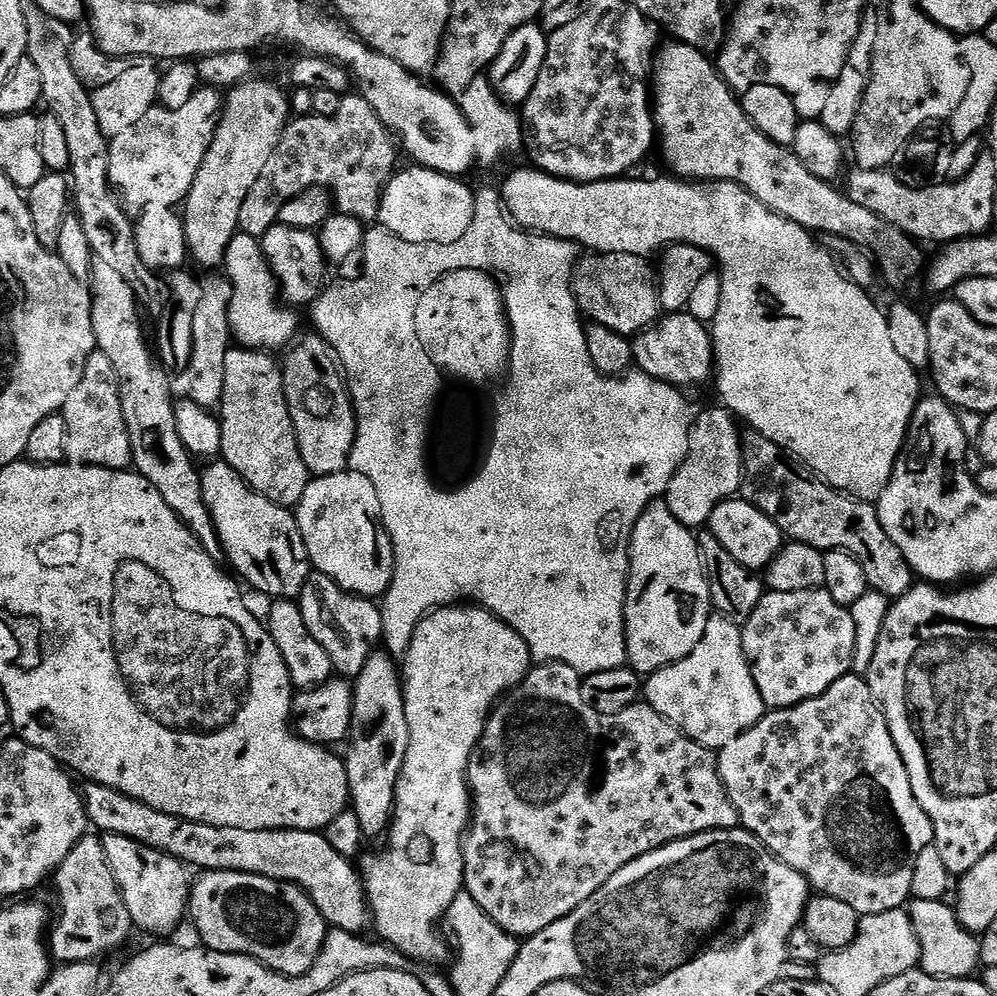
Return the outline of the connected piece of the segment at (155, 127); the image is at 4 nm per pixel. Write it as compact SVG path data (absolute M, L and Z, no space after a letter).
M200 86L182 110L153 106L130 130L111 137L108 182L127 216L139 218L151 204L176 206L183 201L220 125L224 101L217 89Z

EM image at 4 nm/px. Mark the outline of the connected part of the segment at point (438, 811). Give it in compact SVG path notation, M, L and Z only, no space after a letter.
M445 606L443 608L435 609L428 613L427 616L421 620L420 625L416 627L414 630L414 638L410 642L410 646L408 647L408 652L402 657L402 683L404 686L404 705L406 706L406 722L408 723L408 749L406 750L406 758L402 762L402 770L400 771L400 777L398 778L398 782L396 783L396 808L392 812L392 823L386 833L386 841L388 840L388 845L385 846L381 852L376 852L373 856L365 855L363 857L364 860L364 868L362 864L362 879L364 882L364 893L368 896L368 907L370 909L370 920L374 925L376 924L376 932L381 941L385 944L389 944L391 948L397 948L402 955L406 956L412 962L415 962L417 965L420 964L428 964L424 966L440 966L440 963L443 962L444 959L447 961L450 956L450 944L447 939L442 935L440 937L440 932L436 927L441 927L442 921L447 917L448 911L450 910L450 902L454 902L454 898L458 895L459 892L464 887L464 837L466 835L466 829L474 815L474 801L472 799L472 793L468 786L468 763L472 759L474 759L474 753L476 751L476 743L480 741L480 735L484 732L484 724L488 720L488 714L492 711L493 708L496 707L498 701L505 694L511 693L512 689L516 687L517 684L521 684L524 681L524 676L529 672L529 670L533 667L534 661L532 655L530 654L530 650L526 646L526 642L521 638L520 635L516 633L516 631L510 626L506 626L502 623L501 620L496 618L496 615L492 612L487 612L485 608L481 608L479 606Z

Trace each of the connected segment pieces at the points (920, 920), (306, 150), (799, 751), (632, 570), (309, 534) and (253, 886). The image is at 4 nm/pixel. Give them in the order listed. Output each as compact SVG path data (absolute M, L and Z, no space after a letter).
M913 899L906 911L921 947L919 971L947 980L966 980L977 975L981 967L980 941L960 925L956 909L951 903L944 900Z
M359 94L345 95L341 106L338 107L338 112L332 117L307 115L300 116L297 120L295 117L284 129L284 134L280 137L274 154L270 154L270 162L266 162L262 174L258 174L258 182L254 182L250 194L246 194L246 202L242 202L242 214L238 214L240 232L243 235L264 237L273 224L279 221L282 206L286 206L286 202L290 202L308 188L329 189L335 211L342 215L352 216L356 222L376 220L384 188L398 168L398 163L396 164L398 144L393 133L389 132L388 127L378 118L370 102L366 102L366 98Z
M849 674L838 678L838 682L830 686L830 690L826 690L818 698L810 698L806 702L796 704L793 708L765 711L764 716L756 725L748 728L738 738L731 740L725 748L719 749L718 767L724 789L728 791L730 802L740 816L742 827L754 833L778 859L786 862L786 866L803 874L808 879L809 885L819 895L849 903L859 917L903 909L909 903L914 882L914 862L918 854L926 850L926 846L934 843L934 826L926 810L918 806L914 798L914 790L910 790L910 774L906 774L902 754L898 754L898 746L894 746L894 738L890 738L890 726L886 722L884 711L873 698L868 681L863 675Z
M663 499L652 501L638 518L638 522L632 531L632 540L628 544L628 593L624 599L624 637L628 647L628 664L632 671L641 674L651 674L657 672L659 668L676 664L682 658L686 658L686 654L690 654L690 650L694 650L694 646L698 646L698 642L702 642L702 634L706 630L708 619L713 615L714 609L712 599L710 598L710 586L706 582L706 574L702 570L700 547L696 541L693 529L687 528L682 522L678 522L678 518L674 518L674 514L670 514L670 506L664 503Z
M345 470L309 479L294 515L311 567L355 596L383 597L392 581L392 539L380 517L378 490L366 474Z
M205 872L195 877L188 898L190 920L196 923L199 943L215 952L229 952L239 956L252 956L283 976L301 976L314 966L318 954L328 937L328 925L324 923L318 906L296 884L287 884L274 878L245 872Z

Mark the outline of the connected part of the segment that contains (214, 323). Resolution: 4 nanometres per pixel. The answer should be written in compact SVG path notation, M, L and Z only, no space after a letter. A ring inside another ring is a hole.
M208 274L200 280L200 297L194 309L194 350L190 354L188 368L182 374L188 379L187 399L198 402L198 406L212 410L222 398L222 386L226 378L226 354L233 343L232 327L228 307L232 297L232 284L224 274ZM220 275L220 276L216 276Z

